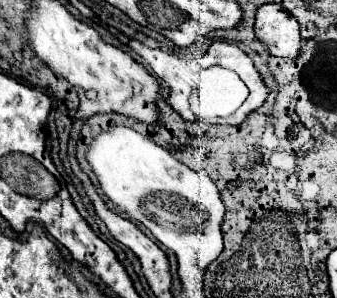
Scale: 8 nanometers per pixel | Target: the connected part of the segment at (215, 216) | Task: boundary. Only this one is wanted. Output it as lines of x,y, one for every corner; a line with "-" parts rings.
113,126
95,136
87,146
87,162
97,176
103,194
149,228
163,246
175,252
179,276
203,276
207,266
223,250
221,220
225,206
209,174
193,172
173,158
169,150
125,126

